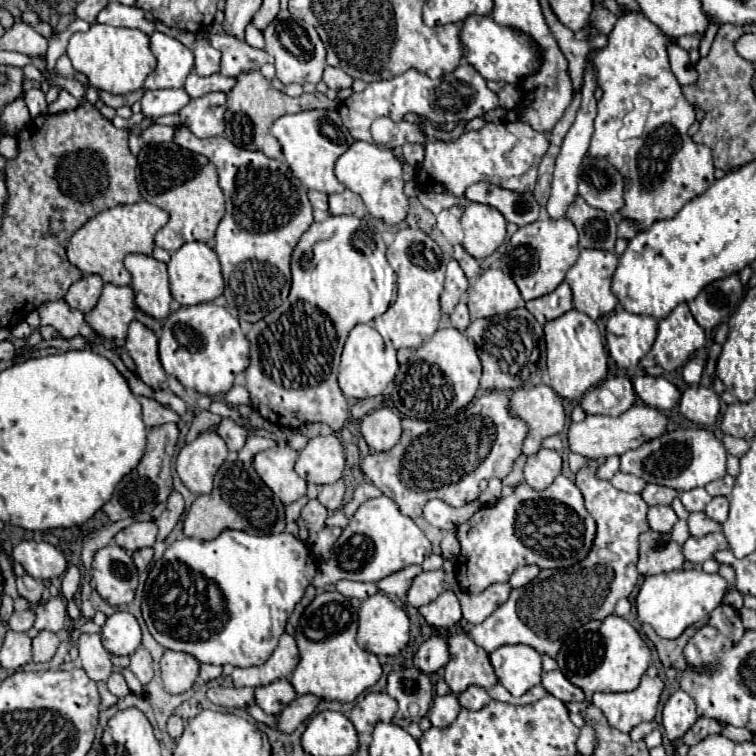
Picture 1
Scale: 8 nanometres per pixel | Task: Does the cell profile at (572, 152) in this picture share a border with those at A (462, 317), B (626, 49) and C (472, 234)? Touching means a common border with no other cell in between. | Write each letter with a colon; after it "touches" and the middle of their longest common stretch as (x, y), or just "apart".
A: apart
B: touches (593, 128)
C: apart

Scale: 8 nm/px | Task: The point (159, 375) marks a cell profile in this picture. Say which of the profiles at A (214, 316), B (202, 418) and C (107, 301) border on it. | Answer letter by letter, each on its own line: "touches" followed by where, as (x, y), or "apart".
A: touches (159, 357)
B: apart
C: touches (143, 325)

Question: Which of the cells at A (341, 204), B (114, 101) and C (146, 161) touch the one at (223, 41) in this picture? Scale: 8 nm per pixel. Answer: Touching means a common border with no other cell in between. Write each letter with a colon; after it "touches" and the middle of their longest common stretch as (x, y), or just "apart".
A: apart
B: apart
C: apart

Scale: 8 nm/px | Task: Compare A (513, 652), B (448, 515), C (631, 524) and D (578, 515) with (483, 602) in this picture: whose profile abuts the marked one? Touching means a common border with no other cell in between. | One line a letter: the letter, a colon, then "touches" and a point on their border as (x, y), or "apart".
A: apart
B: apart
C: touches (494, 609)
D: touches (486, 589)

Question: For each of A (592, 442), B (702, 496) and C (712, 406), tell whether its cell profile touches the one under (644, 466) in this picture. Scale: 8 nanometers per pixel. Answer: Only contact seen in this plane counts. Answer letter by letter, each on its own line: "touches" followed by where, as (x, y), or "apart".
A: touches (644, 442)
B: touches (691, 488)
C: touches (702, 426)

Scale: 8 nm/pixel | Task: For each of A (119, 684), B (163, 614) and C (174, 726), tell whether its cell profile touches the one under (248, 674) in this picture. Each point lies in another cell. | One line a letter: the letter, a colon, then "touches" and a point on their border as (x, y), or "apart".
A: apart
B: touches (267, 656)
C: apart

